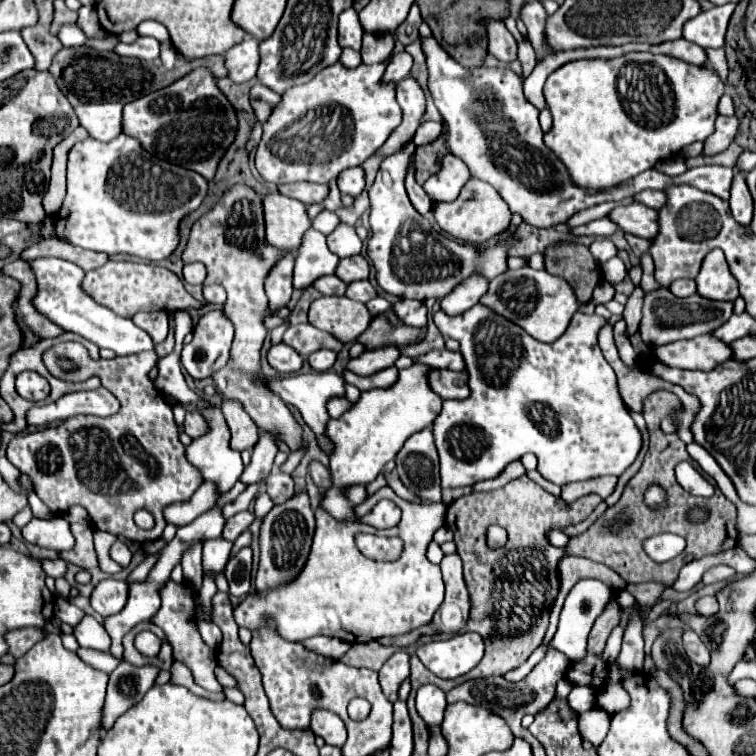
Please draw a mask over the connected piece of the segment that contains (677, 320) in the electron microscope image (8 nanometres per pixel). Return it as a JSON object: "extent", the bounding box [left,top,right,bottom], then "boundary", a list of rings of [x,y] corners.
{"extent":[639,288,733,346],"boundary":[[[659,288],[659,290],[645,294],[639,334],[647,346],[661,346],[661,344],[669,344],[675,340],[687,340],[687,338],[707,334],[713,328],[719,328],[721,324],[725,324],[731,318],[731,314],[733,314],[731,302],[705,300],[697,294],[687,296],[687,298],[677,298],[667,288]]]}

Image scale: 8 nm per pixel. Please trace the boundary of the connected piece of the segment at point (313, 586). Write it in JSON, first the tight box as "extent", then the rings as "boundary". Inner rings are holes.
{"extent":[233,486,447,644],"boundary":[[[389,486],[377,490],[373,496],[369,496],[365,502],[353,506],[353,512],[357,518],[363,518],[367,510],[371,510],[371,506],[375,506],[379,500],[393,500],[401,510],[403,510],[403,518],[397,526],[387,528],[387,530],[377,530],[371,528],[359,520],[337,520],[333,516],[329,516],[329,512],[325,512],[323,508],[315,510],[315,520],[317,520],[317,530],[313,536],[313,544],[311,544],[311,552],[309,558],[305,562],[305,566],[301,568],[301,572],[287,584],[281,584],[277,588],[267,588],[261,592],[249,592],[247,598],[235,606],[233,616],[239,628],[249,628],[249,630],[257,630],[261,626],[267,626],[269,622],[275,624],[277,634],[283,640],[289,642],[301,642],[305,638],[311,636],[331,636],[331,638],[339,638],[343,642],[349,644],[361,644],[361,642],[369,642],[369,640],[377,640],[383,636],[399,636],[399,634],[407,634],[423,624],[429,624],[429,620],[433,618],[435,610],[439,608],[439,604],[443,602],[443,580],[441,580],[441,570],[437,564],[431,564],[425,556],[427,546],[435,534],[435,530],[439,530],[445,524],[445,512],[447,506],[445,504],[409,504],[405,500],[401,500]],[[357,532],[369,532],[369,534],[379,534],[379,536],[399,536],[405,542],[405,550],[401,554],[401,558],[395,562],[375,562],[375,560],[367,560],[355,546],[355,534]]]}

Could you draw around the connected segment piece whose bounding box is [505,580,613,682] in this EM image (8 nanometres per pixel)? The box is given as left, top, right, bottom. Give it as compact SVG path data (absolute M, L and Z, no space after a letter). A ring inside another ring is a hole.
M579 580L569 596L565 598L565 604L563 604L563 610L561 610L561 616L559 616L559 626L557 626L557 632L555 636L551 638L549 644L541 644L519 668L511 670L505 674L505 678L509 678L511 682L517 682L521 680L531 668L533 664L537 664L537 660L541 660L549 650L557 650L557 652L563 652L569 660L579 660L581 656L585 656L585 646L587 646L587 634L595 622L595 618L601 614L601 608L605 608L605 600L609 600L611 596L611 588L607 584L603 584L601 580Z

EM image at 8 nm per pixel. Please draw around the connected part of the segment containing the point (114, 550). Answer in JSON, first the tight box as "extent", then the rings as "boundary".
{"extent":[111,540,131,568],"boundary":[[[117,540],[117,542],[111,546],[111,558],[113,558],[119,566],[127,568],[129,562],[131,562],[131,550],[129,550],[129,546],[123,546],[123,542]]]}

